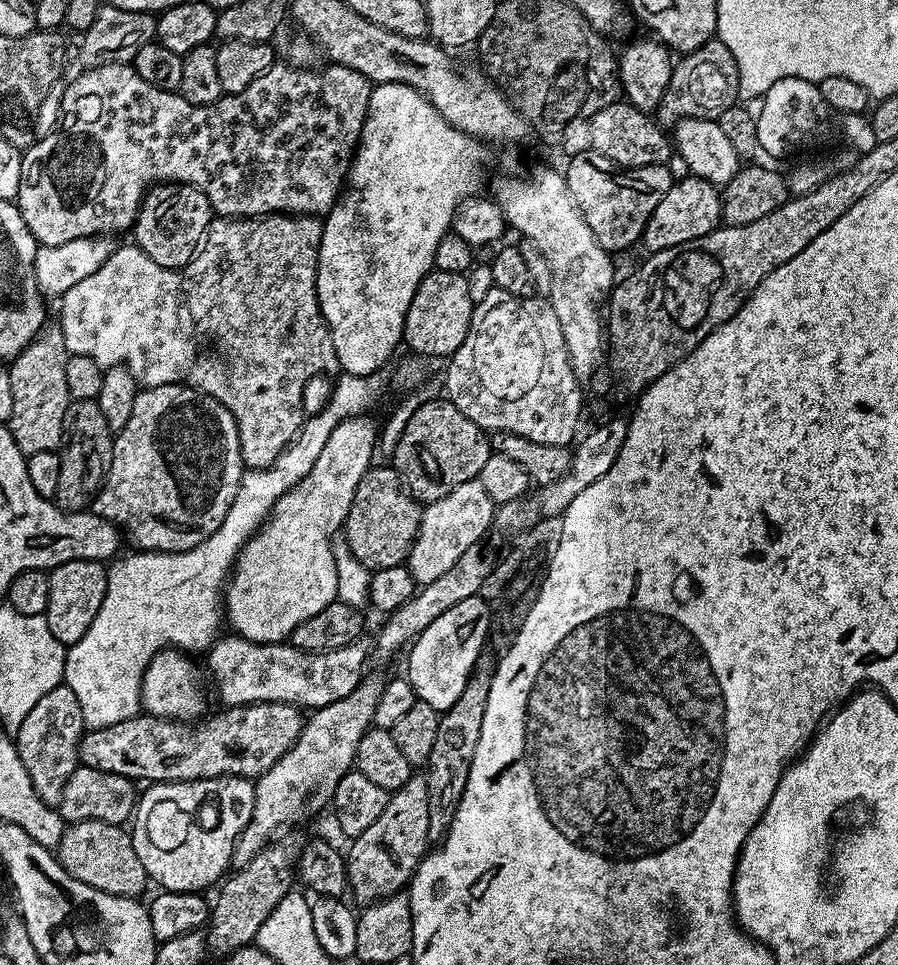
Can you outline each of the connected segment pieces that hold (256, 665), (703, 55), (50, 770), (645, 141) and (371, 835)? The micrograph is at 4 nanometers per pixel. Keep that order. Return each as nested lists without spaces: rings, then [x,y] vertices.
[[[235,634],[226,636],[217,639],[206,652],[208,672],[212,675],[213,682],[216,683],[216,692],[220,695],[221,705],[224,706],[278,702],[279,704],[294,704],[304,710],[325,708],[354,694],[354,690],[360,685],[360,681],[365,675],[364,663],[367,665],[370,660],[370,648],[367,643],[364,645],[364,642],[342,646],[338,650],[329,652],[303,652],[291,642],[259,644],[244,640]]]
[[[713,38],[698,50],[681,55],[675,61],[672,77],[660,99],[658,116],[660,114],[661,121],[669,122],[690,118],[719,121],[722,110],[733,107],[739,96],[738,66],[734,62],[734,54],[726,50],[720,39]]]
[[[63,682],[50,690],[50,694],[42,694],[34,710],[30,710],[30,714],[26,714],[26,718],[22,718],[14,730],[22,766],[26,766],[26,774],[30,774],[30,782],[34,790],[38,790],[38,798],[42,798],[42,802],[59,805],[62,790],[66,790],[66,778],[70,778],[80,764],[80,739],[85,731],[82,706],[78,706],[74,690],[70,690],[70,686]]]
[[[617,102],[598,110],[588,120],[591,151],[610,158],[610,162],[625,168],[641,168],[655,164],[667,165],[668,159],[674,154],[674,145],[667,131],[659,128],[661,125],[647,112],[642,112],[627,102]]]
[[[413,774],[397,792],[389,795],[386,810],[367,830],[362,830],[346,848],[348,886],[350,896],[367,906],[407,889],[430,848],[430,794],[426,786],[426,775]]]

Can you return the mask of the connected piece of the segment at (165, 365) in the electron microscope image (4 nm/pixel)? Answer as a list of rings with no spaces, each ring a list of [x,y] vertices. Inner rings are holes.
[[[129,246],[129,248],[117,247],[110,254],[110,258],[106,258],[106,262],[102,262],[102,266],[98,266],[98,270],[94,270],[94,274],[90,274],[88,278],[82,278],[82,282],[78,282],[76,286],[70,286],[70,290],[64,292],[59,304],[60,321],[58,321],[58,327],[64,333],[64,347],[68,349],[71,355],[94,358],[94,362],[98,362],[98,366],[103,369],[121,366],[128,368],[131,370],[132,375],[135,376],[137,385],[146,388],[162,386],[163,384],[178,384],[189,375],[194,363],[194,355],[192,356],[192,344],[188,341],[187,334],[180,329],[180,316],[182,320],[181,277],[173,269],[158,266],[158,262],[154,262],[140,248],[135,246]]]

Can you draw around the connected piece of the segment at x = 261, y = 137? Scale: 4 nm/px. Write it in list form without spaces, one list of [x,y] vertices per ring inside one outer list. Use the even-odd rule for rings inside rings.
[[[277,62],[273,64],[270,70],[266,70],[266,74],[262,74],[258,78],[254,78],[254,82],[250,82],[250,86],[246,86],[246,90],[242,90],[238,94],[223,95],[218,102],[207,104],[206,106],[198,106],[186,102],[186,98],[182,98],[179,92],[167,92],[166,90],[157,90],[154,86],[149,86],[142,78],[138,78],[138,74],[132,69],[131,64],[107,64],[106,66],[98,66],[97,68],[83,69],[77,80],[72,80],[68,84],[68,89],[64,92],[64,97],[60,100],[60,129],[57,132],[52,132],[49,136],[44,136],[32,149],[23,153],[21,162],[21,184],[14,199],[14,203],[20,210],[20,217],[24,220],[24,227],[30,230],[30,234],[36,239],[37,245],[43,246],[58,246],[62,242],[74,242],[74,238],[93,238],[99,237],[101,234],[112,234],[108,232],[116,232],[119,228],[131,229],[136,222],[136,213],[140,210],[140,202],[144,198],[145,192],[148,191],[153,182],[179,182],[182,184],[192,184],[196,188],[201,188],[208,196],[208,201],[212,203],[213,213],[219,214],[224,218],[239,218],[242,216],[270,216],[273,214],[307,214],[310,216],[319,217],[321,214],[326,214],[332,209],[333,204],[340,198],[340,193],[345,187],[348,179],[348,169],[352,167],[352,158],[356,154],[356,146],[360,143],[360,135],[362,134],[362,126],[366,122],[366,114],[368,113],[368,103],[370,102],[370,94],[374,87],[372,81],[367,80],[362,74],[358,74],[358,70],[350,70],[341,64],[329,63],[328,68],[320,68],[315,72],[312,66],[297,66],[295,63]]]

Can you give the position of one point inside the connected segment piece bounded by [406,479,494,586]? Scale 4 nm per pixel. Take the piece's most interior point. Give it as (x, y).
(449, 527)

